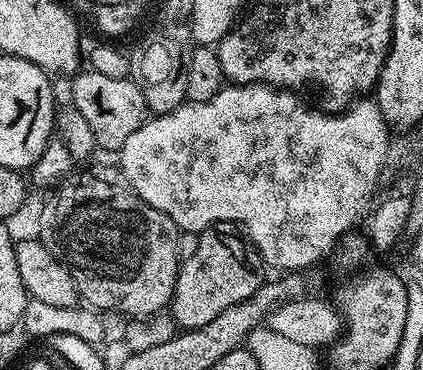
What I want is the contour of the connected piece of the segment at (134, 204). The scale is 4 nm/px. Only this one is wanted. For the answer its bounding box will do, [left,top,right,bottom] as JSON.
[40,166,182,317]

